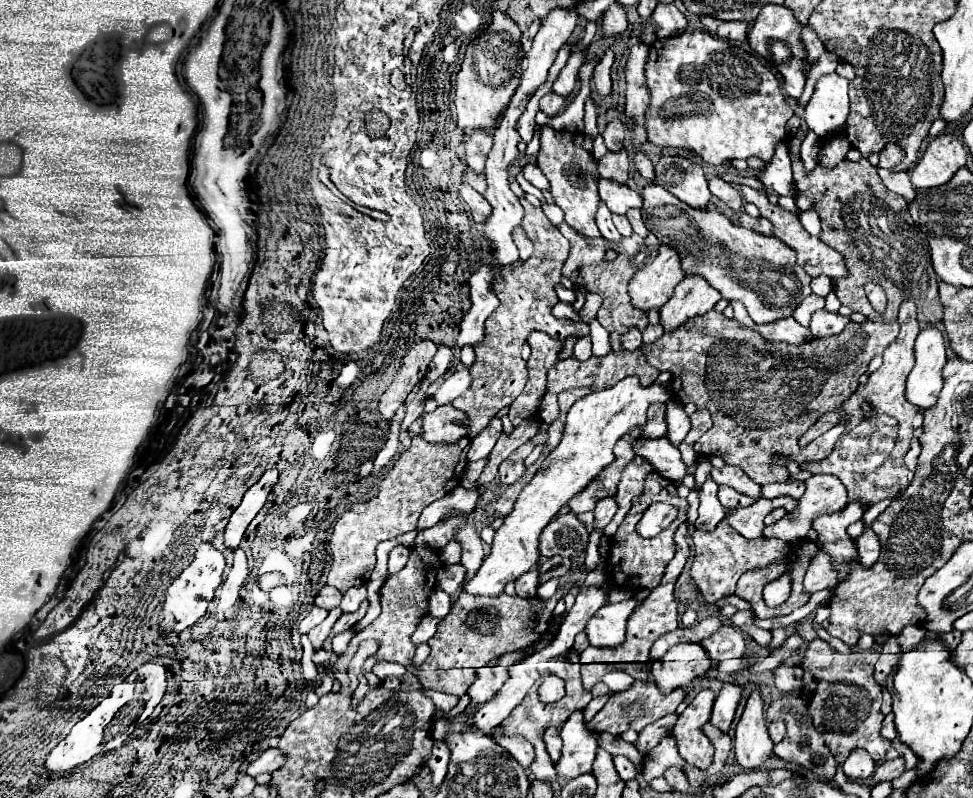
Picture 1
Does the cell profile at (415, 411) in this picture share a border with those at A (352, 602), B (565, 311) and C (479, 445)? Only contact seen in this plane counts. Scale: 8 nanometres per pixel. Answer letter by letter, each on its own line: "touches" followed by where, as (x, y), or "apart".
A: apart
B: apart
C: apart

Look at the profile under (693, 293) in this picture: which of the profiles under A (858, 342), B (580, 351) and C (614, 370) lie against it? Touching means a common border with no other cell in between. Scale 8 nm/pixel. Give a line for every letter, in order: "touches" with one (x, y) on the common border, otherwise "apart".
A: touches (688, 319)
B: apart
C: apart

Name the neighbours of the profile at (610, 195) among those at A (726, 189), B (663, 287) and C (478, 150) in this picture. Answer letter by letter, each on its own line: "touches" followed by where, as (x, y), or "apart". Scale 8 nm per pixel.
A: apart
B: apart
C: apart

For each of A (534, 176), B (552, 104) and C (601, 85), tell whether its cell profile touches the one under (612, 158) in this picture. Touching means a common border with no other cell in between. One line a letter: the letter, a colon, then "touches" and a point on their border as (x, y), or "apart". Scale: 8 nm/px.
A: apart
B: apart
C: apart

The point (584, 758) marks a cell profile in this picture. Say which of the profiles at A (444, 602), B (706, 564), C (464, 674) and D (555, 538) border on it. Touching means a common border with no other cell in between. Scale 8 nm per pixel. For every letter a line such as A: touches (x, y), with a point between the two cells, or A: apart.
A: apart
B: apart
C: apart
D: apart

